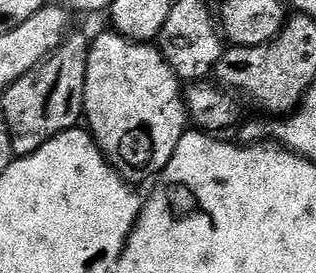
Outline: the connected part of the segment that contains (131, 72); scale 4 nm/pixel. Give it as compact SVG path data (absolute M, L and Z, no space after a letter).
M108 31L92 38L87 55L84 120L106 161L130 183L156 178L171 163L179 139L190 128L189 108L185 106L183 82L156 44L133 41L122 33Z

